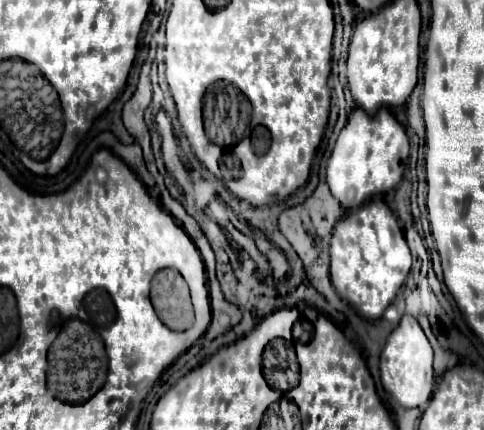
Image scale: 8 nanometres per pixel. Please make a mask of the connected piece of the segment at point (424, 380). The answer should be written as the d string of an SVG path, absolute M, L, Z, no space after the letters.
M404 315L400 325L390 333L382 355L380 355L380 381L382 387L406 409L422 407L428 403L434 389L434 369L432 369L432 347L412 315Z

